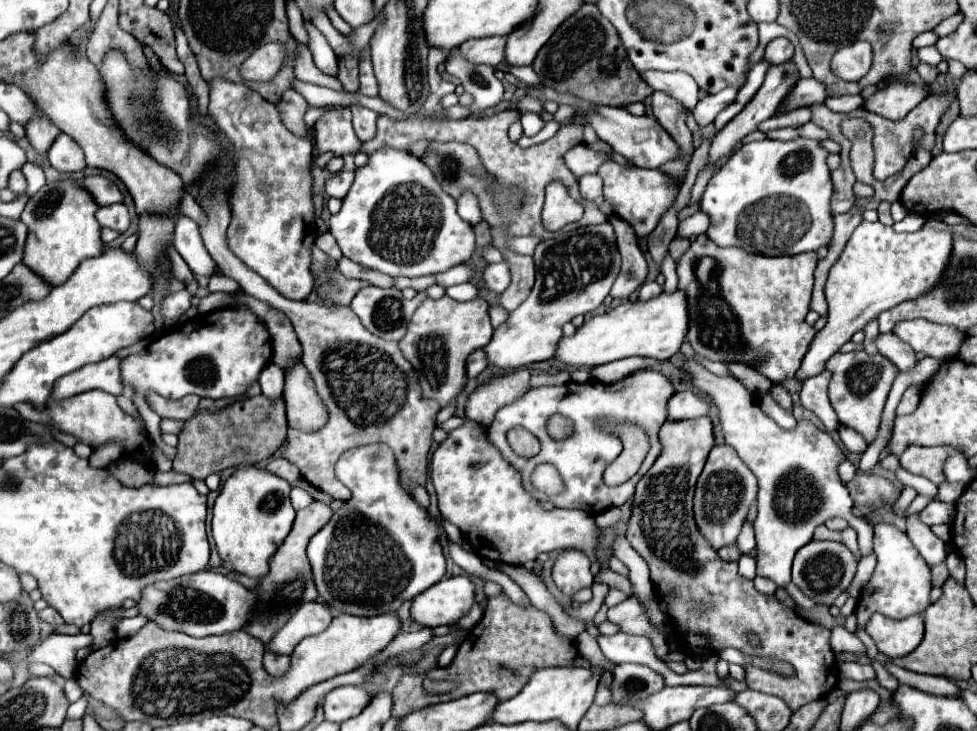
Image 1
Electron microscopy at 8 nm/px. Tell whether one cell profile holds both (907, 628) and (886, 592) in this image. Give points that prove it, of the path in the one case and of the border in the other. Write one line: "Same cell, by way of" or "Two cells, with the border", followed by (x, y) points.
Two cells, with the border (865, 628), (868, 621), (875, 614), (885, 615), (897, 620), (907, 619), (914, 615), (922, 615)

